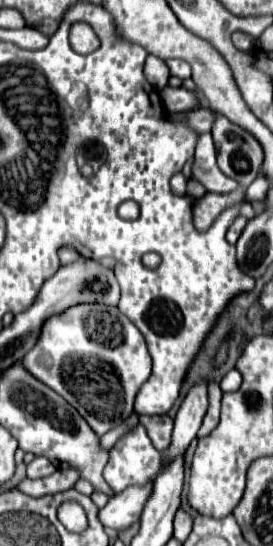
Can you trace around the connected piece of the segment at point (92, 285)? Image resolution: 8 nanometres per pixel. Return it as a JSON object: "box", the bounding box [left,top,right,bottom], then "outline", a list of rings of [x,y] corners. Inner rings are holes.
{"box":[31,257,119,317],"outline":[[[81,257],[79,261],[71,265],[63,265],[51,279],[47,279],[31,305],[31,309],[39,309],[39,313],[45,313],[49,317],[59,315],[67,311],[69,307],[75,307],[79,303],[103,303],[103,305],[117,305],[119,303],[119,285],[113,275],[113,269],[101,267],[93,259]]]}

